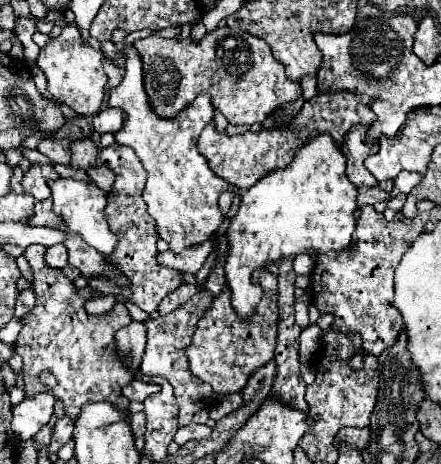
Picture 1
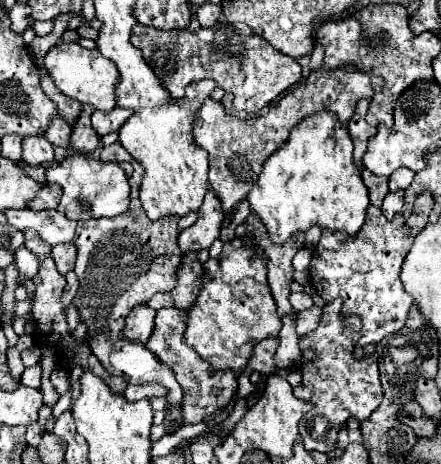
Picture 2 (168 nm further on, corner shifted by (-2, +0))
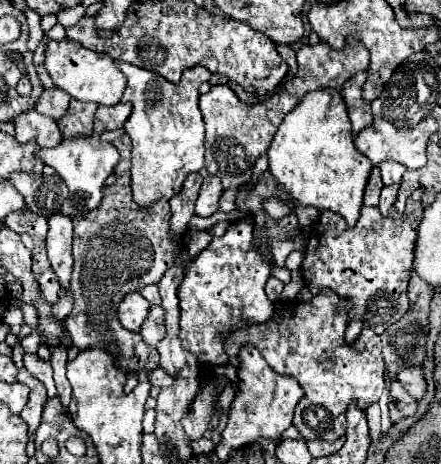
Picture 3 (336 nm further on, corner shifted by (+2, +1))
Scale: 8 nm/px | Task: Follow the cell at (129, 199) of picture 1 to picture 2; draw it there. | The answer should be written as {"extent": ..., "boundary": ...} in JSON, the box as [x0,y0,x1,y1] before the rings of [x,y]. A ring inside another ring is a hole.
{"extent":[74,142,182,404],"boundary":[[[120,142],[110,146],[102,146],[100,160],[126,160],[134,166],[130,184],[130,206],[124,214],[116,218],[98,218],[78,222],[74,246],[78,248],[78,260],[74,272],[78,274],[80,288],[74,296],[74,306],[80,310],[80,320],[88,326],[88,340],[94,356],[104,364],[104,368],[112,376],[122,378],[148,378],[150,382],[160,382],[168,388],[166,404],[182,400],[182,388],[174,378],[174,372],[158,362],[158,358],[138,342],[124,338],[122,328],[124,320],[132,308],[140,304],[148,304],[148,300],[158,292],[170,292],[176,288],[176,272],[182,262],[182,252],[178,250],[177,216],[167,216],[160,220],[150,220],[140,206],[140,182],[144,178],[144,168],[140,162],[124,150]]]}

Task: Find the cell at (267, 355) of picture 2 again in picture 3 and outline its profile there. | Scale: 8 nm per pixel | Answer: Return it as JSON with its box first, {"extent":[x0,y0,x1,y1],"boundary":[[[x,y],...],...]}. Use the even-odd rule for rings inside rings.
{"extent":[224,291,384,441],"boundary":[[[326,291],[326,293],[314,295],[310,299],[310,303],[304,303],[304,301],[282,303],[280,311],[276,309],[272,319],[268,319],[264,325],[250,325],[244,329],[236,329],[236,333],[230,333],[224,339],[224,351],[230,357],[234,357],[238,353],[240,345],[252,343],[260,349],[260,353],[264,355],[264,359],[268,361],[268,365],[274,371],[288,373],[290,377],[294,377],[300,383],[300,387],[304,389],[304,397],[300,399],[300,403],[294,409],[294,421],[292,423],[306,441],[310,441],[310,439],[336,441],[338,437],[342,437],[346,433],[346,407],[350,405],[350,401],[358,401],[360,409],[368,409],[382,395],[384,359],[382,359],[380,337],[374,335],[372,329],[364,329],[360,333],[360,337],[352,345],[348,345],[344,341],[344,331],[348,325],[348,311],[350,309],[352,309],[350,301],[344,301],[334,291]]]}

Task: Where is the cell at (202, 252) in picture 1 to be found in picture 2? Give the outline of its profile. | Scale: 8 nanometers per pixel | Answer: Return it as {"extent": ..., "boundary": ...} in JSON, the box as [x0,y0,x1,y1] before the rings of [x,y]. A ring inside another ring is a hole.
{"extent":[178,190,224,254],"boundary":[[[208,190],[204,204],[198,210],[198,220],[190,228],[186,228],[178,236],[178,248],[182,254],[192,254],[200,250],[208,250],[216,238],[220,238],[220,224],[222,224],[224,212],[220,206],[218,196]]]}

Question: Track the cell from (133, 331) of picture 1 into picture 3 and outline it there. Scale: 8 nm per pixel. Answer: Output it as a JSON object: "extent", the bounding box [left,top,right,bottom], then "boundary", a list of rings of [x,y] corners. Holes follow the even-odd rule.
{"extent":[118,293,150,331],"boundary":[[[128,293],[128,297],[124,297],[124,301],[118,305],[120,323],[128,331],[140,331],[144,317],[148,317],[148,309],[150,303],[140,293]]]}

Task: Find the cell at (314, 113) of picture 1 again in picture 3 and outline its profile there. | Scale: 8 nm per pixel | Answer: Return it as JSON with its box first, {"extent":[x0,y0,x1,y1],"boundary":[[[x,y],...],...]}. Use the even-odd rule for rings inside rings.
{"extent":[200,37,370,189],"boundary":[[[348,37],[344,49],[332,49],[324,41],[320,41],[318,45],[304,45],[296,51],[296,61],[298,73],[294,75],[294,79],[282,81],[276,93],[260,103],[242,103],[228,85],[214,85],[206,95],[200,95],[200,109],[206,123],[206,169],[210,175],[220,177],[224,189],[238,187],[250,181],[256,159],[268,151],[284,115],[292,111],[308,91],[320,87],[342,89],[346,79],[362,69],[368,69],[370,53],[368,49],[364,49],[362,41],[356,41],[356,37]]]}

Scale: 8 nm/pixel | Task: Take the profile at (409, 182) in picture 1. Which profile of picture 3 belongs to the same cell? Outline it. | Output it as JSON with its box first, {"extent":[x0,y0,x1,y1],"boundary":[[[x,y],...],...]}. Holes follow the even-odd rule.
{"extent":[378,161,406,185],"boundary":[[[382,161],[378,167],[380,167],[380,173],[382,173],[384,185],[400,183],[402,181],[402,173],[406,171],[406,167],[400,165],[400,163],[396,163],[396,161]]]}

